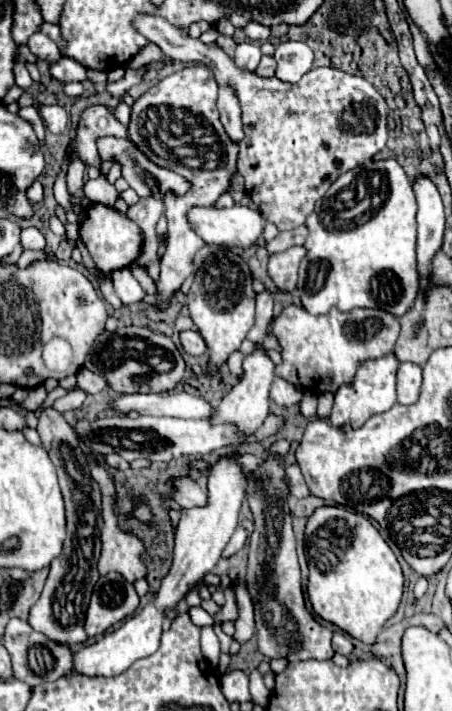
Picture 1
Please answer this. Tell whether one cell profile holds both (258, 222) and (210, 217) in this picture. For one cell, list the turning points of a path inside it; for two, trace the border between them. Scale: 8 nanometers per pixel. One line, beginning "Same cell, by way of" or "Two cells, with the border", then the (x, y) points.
Same cell, by way of (225, 223)

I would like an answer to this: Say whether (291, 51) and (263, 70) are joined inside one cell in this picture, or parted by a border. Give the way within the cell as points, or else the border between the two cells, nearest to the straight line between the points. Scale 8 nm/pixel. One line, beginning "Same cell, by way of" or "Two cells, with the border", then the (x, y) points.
Two cells, with the border (274, 56), (275, 60), (277, 61), (277, 69), (274, 77)

